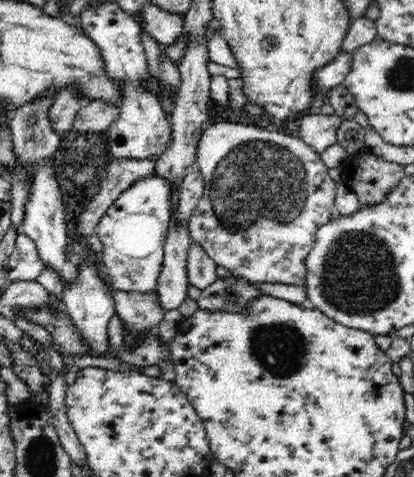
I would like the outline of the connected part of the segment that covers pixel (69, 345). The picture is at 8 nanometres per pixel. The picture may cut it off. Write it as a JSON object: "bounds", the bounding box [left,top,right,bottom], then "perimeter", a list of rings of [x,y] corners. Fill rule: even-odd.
{"bounds":[25,306,87,359],"perimeter":[[[43,306],[38,312],[27,312],[25,314],[29,321],[33,319],[35,323],[39,323],[39,325],[43,325],[47,331],[51,331],[53,338],[50,346],[56,348],[66,359],[72,353],[75,355],[87,355],[87,348],[81,344],[81,338],[79,338],[79,330],[73,326],[70,317],[65,317],[63,313],[59,313],[59,311],[55,309],[53,309],[51,313],[48,306]]]}

